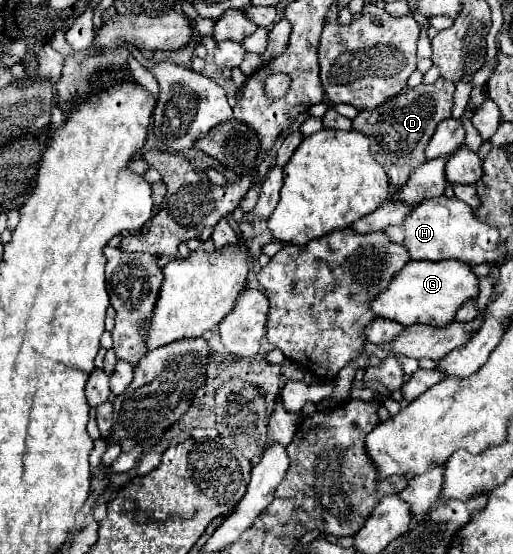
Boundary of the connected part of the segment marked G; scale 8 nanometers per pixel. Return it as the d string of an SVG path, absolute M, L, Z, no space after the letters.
M409 261L371 301L371 311L377 317L391 319L401 325L425 323L441 327L453 321L455 311L463 301L477 297L477 293L477 277L471 273L469 265L463 265L463 261Z

